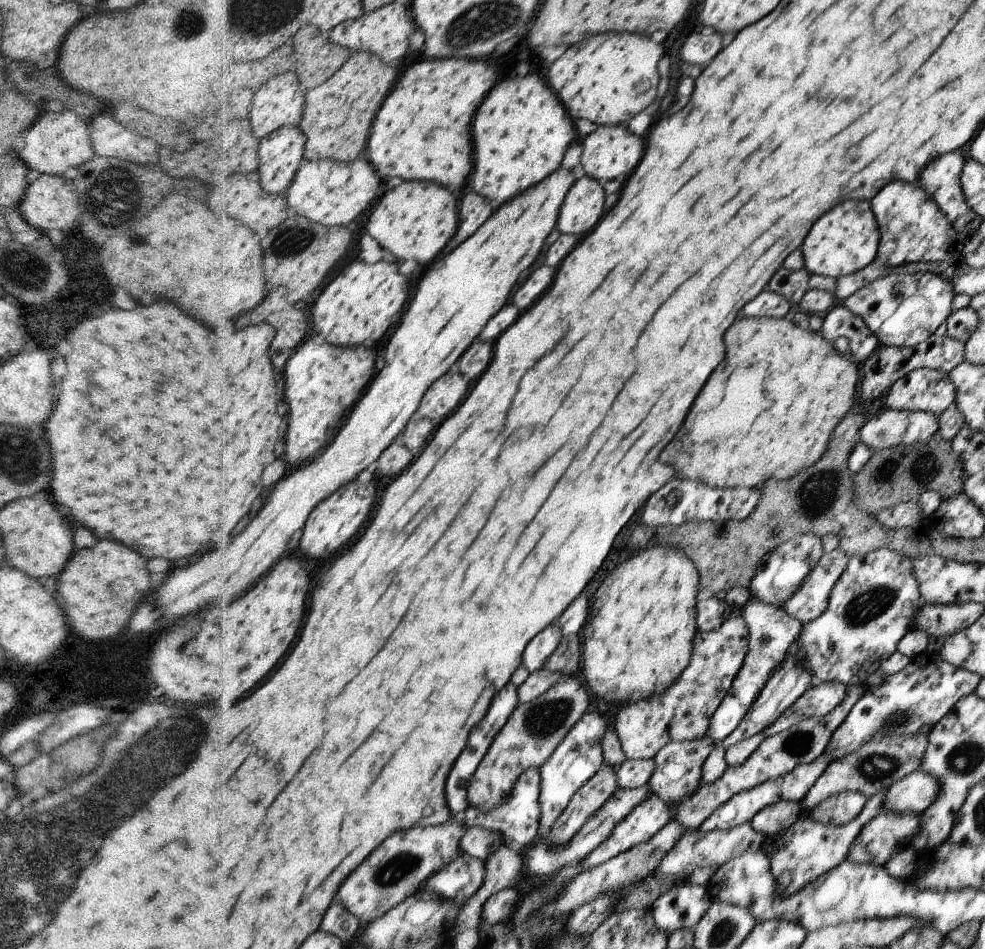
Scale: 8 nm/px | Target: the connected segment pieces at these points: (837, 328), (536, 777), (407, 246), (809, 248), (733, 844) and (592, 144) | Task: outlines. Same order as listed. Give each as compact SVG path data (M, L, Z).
M842 303L822 317L820 334L828 342L834 342L836 338L845 336L849 342L848 354L854 354L858 363L866 360L879 345L878 337L864 324L864 321L852 314Z
M529 768L521 774L521 777L518 777L517 784L511 790L509 801L505 802L500 808L482 812L469 806L466 812L462 812L457 817L466 821L468 828L490 829L491 831L501 832L506 842L519 847L532 842L539 835L538 827L541 817L540 791L540 771L537 768Z
M403 182L377 204L370 210L372 218L368 222L368 233L380 241L391 258L400 262L410 258L422 264L434 262L460 228L460 206L456 196L436 182Z
M848 200L842 206L836 206L826 214L826 218L818 220L818 226L810 230L810 238L806 238L806 246L802 246L805 268L813 274L822 276L844 277L864 269L877 258L880 248L881 231L877 217L870 208L870 202Z
M751 821L735 826L730 830L713 830L709 833L700 833L699 830L687 830L653 875L687 879L696 868L704 868L713 864L722 866L725 862L740 857L746 851L762 850L766 838L768 838L768 835L758 832L752 826Z
M597 125L597 129L582 144L581 163L585 175L601 183L610 182L622 174L630 174L638 166L644 152L642 140L627 125Z

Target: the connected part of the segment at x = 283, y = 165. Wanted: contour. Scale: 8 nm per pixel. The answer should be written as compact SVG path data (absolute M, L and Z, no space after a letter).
M284 127L261 139L261 181L275 195L288 193L301 166L309 138L301 127Z

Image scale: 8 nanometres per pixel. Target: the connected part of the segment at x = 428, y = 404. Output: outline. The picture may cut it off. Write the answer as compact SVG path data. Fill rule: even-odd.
M456 368L433 384L418 413L434 418L434 422L440 426L446 422L450 414L456 412L456 408L462 406L466 394L468 394L466 376Z

